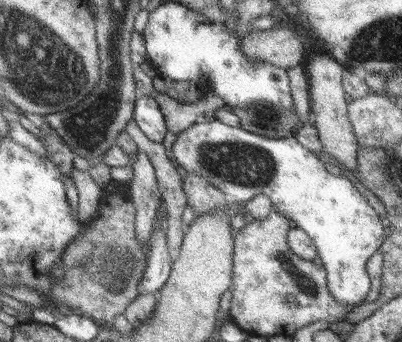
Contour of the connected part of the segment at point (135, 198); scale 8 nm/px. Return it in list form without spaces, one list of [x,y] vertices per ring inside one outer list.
[[[138,150],[133,158],[132,181],[128,184],[129,199],[133,208],[136,209],[137,239],[149,241],[161,194],[158,190],[155,170],[150,164],[148,155]]]

